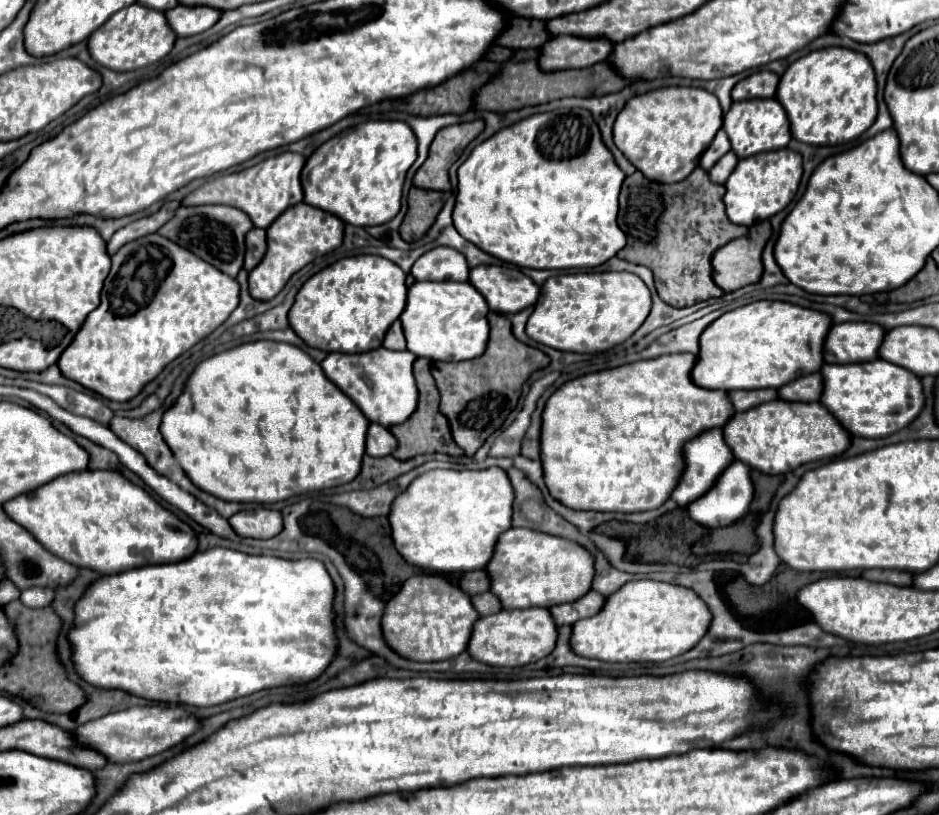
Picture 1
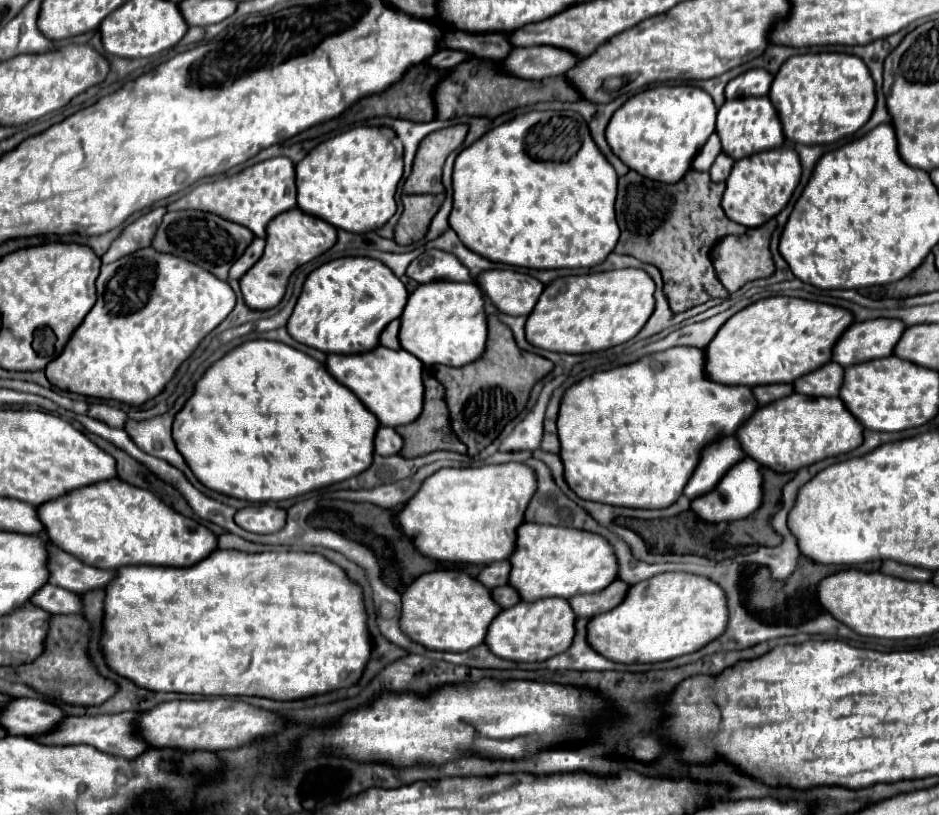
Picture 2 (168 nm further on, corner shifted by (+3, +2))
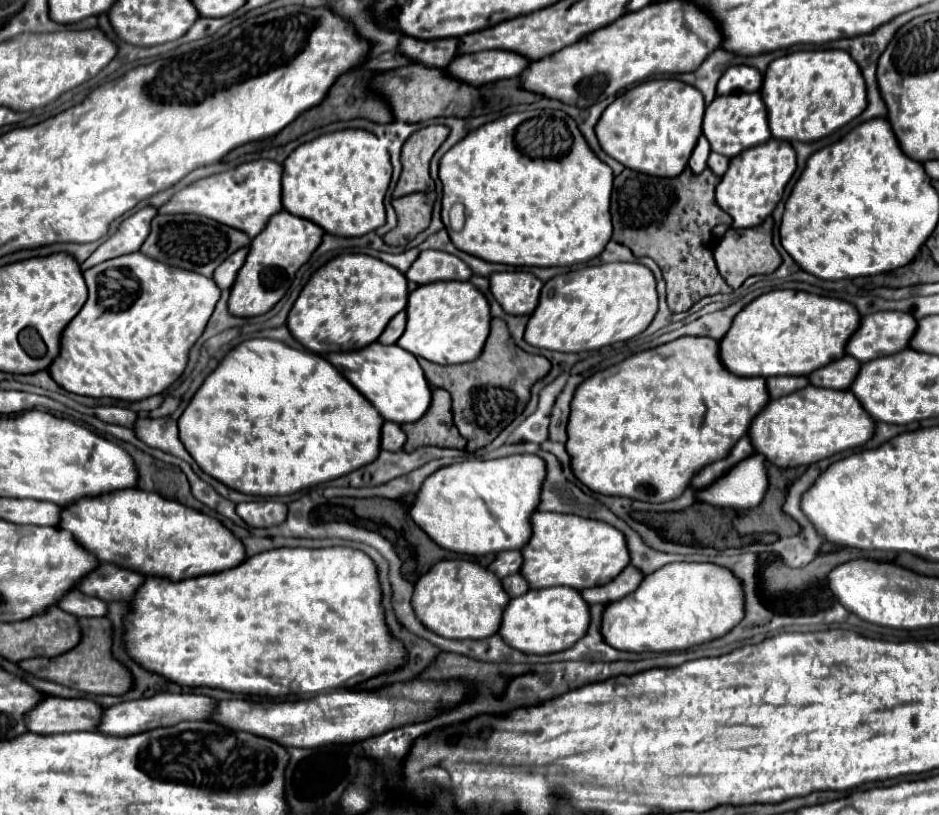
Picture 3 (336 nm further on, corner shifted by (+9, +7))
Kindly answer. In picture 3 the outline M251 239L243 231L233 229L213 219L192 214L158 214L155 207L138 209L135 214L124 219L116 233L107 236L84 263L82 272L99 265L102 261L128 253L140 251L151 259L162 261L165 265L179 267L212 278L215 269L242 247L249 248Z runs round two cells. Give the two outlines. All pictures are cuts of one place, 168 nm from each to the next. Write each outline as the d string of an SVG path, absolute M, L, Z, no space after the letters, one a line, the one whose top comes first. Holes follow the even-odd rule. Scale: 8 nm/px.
M148 206L138 209L135 214L124 219L116 233L105 237L93 254L80 264L82 272L99 265L102 261L140 251L143 242L151 231L151 222L157 214L158 209Z
M157 214L140 253L165 265L179 267L212 278L215 269L242 247L249 248L251 239L243 231L233 229L213 219L192 214Z

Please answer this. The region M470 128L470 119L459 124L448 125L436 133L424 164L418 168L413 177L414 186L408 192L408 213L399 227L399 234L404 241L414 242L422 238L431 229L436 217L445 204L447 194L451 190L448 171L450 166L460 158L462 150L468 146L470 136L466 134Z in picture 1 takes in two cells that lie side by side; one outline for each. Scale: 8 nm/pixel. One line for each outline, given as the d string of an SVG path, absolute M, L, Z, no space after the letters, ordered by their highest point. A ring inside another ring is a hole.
M470 119L448 125L436 133L424 164L418 168L413 177L413 187L449 193L451 184L448 171L470 142L470 136L466 134L468 128L470 128Z
M411 187L408 192L408 213L399 227L404 241L414 242L431 229L445 204L447 194L441 191Z

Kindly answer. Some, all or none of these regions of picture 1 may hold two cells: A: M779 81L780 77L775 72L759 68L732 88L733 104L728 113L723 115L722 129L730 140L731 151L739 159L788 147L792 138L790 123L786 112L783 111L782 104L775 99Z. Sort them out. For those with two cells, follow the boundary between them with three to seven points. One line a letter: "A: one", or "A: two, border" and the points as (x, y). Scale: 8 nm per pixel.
A: two, border (774, 98), (749, 98), (733, 101)

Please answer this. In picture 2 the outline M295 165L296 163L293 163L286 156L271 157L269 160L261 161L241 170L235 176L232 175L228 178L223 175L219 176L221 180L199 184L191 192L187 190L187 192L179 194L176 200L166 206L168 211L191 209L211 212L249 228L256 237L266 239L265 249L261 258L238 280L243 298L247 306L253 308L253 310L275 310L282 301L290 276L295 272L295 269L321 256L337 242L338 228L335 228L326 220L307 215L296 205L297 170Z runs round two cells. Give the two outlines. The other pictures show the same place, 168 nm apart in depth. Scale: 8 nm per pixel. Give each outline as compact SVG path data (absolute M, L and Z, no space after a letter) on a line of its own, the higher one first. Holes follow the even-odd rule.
M286 156L271 157L269 160L261 161L245 168L235 176L219 176L221 180L199 184L191 192L179 194L176 200L166 206L168 211L202 210L232 220L236 224L245 226L255 234L256 237L266 239L266 227L269 221L283 212L291 210L296 206L297 197L297 170Z
M298 206L278 214L266 227L266 245L261 258L238 281L247 306L273 311L282 301L291 274L296 268L327 252L337 242L337 229L326 220L307 215Z

